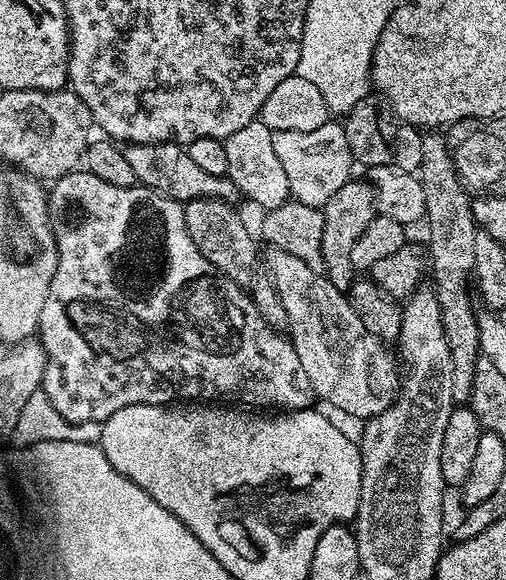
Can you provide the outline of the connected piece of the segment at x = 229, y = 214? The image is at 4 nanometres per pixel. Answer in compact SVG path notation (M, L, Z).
M199 198L184 206L184 215L190 236L198 244L206 260L210 260L210 264L214 264L214 268L221 270L230 280L248 288L253 285L258 274L256 271L257 239L254 234L252 239L243 216L235 210L236 208L233 203L223 202L220 198Z

